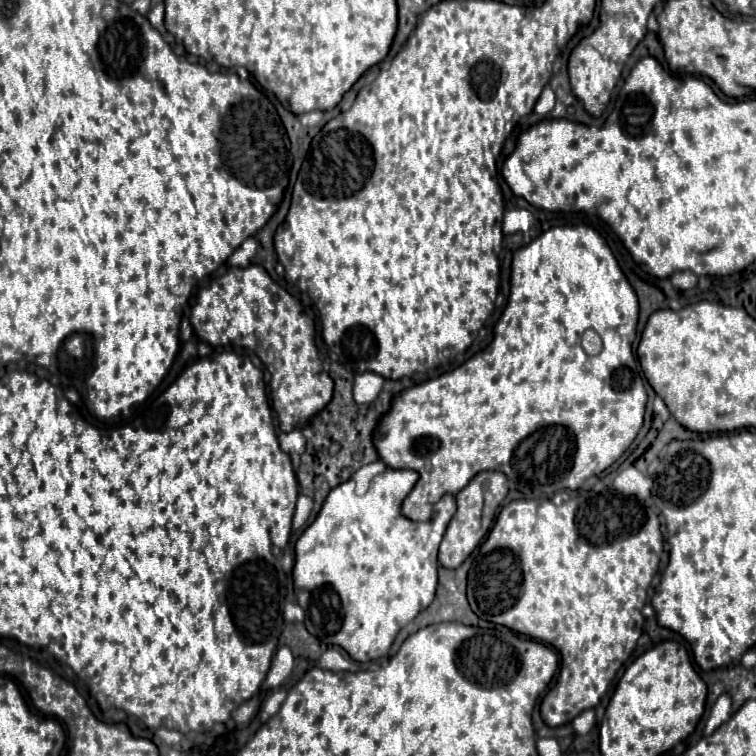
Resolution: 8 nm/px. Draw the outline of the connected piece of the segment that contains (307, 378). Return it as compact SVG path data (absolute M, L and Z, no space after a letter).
M230 267L224 275L216 277L210 287L198 291L190 323L194 333L212 347L240 345L260 357L272 375L270 389L274 411L284 433L306 425L332 401L334 383L318 359L312 317L296 297L266 273L264 267Z

